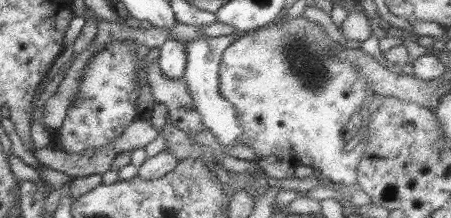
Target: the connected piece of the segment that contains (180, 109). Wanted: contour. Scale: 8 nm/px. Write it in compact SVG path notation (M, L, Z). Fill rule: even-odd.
M153 60L147 66L145 80L150 86L154 102L167 107L172 126L186 134L197 133L205 129L205 124L201 122L201 116L195 110L189 91L181 79L167 79L161 73L159 63Z

